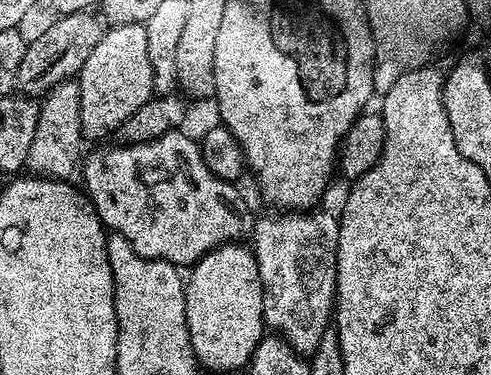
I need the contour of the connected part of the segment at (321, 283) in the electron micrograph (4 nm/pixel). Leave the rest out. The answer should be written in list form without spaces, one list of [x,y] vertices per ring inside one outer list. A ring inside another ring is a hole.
[[[316,208],[311,212],[272,212],[269,218],[257,217],[250,235],[258,264],[258,276],[262,276],[265,327],[283,338],[301,356],[311,356],[318,348],[318,340],[322,340],[324,333],[330,329],[336,297],[339,227],[335,213],[327,214],[324,208]]]

